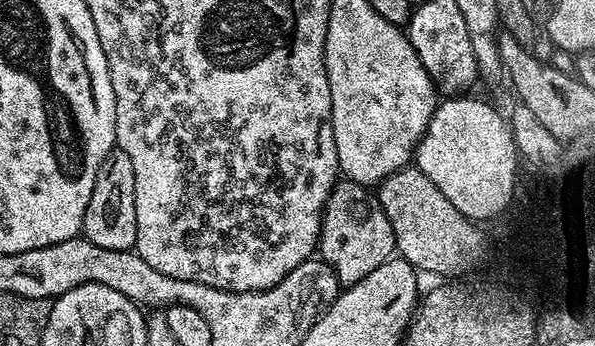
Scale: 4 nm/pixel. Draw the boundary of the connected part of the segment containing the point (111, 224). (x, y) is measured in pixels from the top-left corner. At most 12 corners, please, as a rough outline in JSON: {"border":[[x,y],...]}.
{"border":[[114,148],[99,164],[81,225],[99,248],[133,250],[135,167]]}

